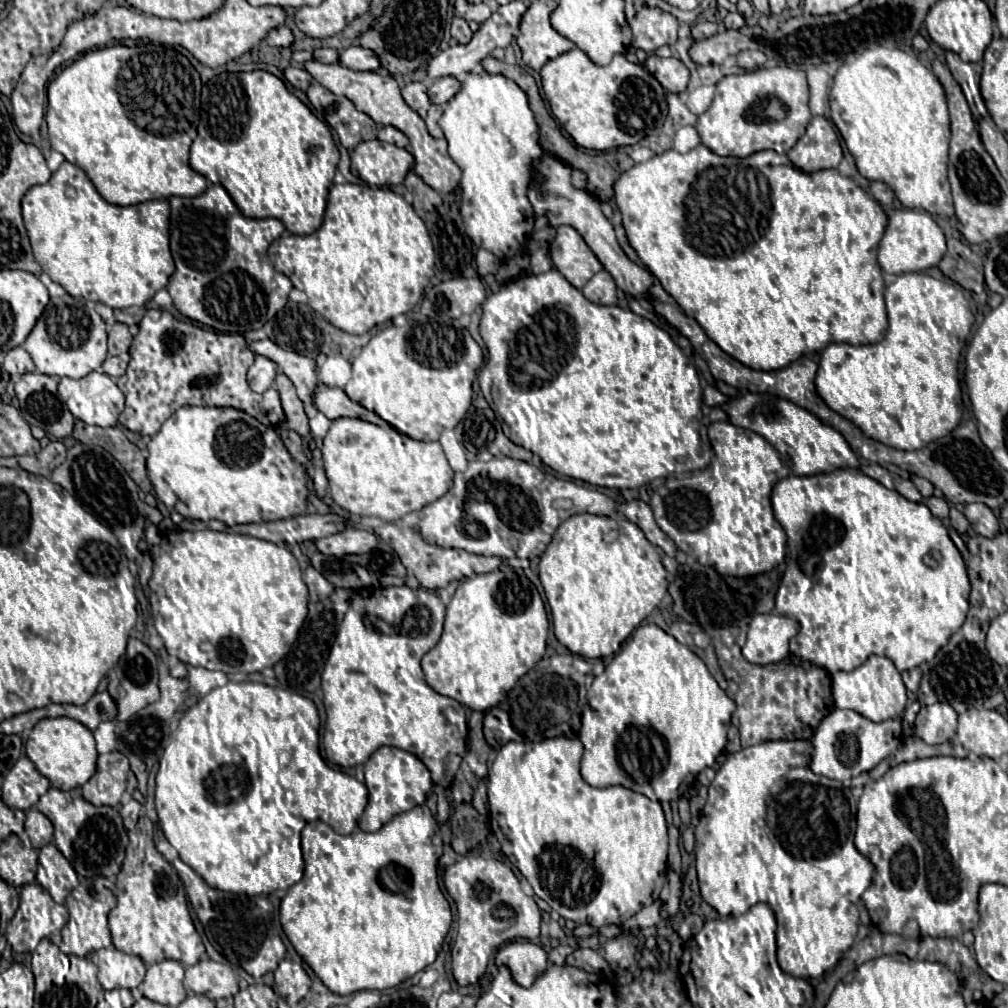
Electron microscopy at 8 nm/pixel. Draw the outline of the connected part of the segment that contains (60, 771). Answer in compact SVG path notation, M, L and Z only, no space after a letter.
M43 718L41 722L37 722L33 732L29 734L25 752L27 758L37 766L37 770L51 782L51 786L59 790L79 788L95 774L97 750L93 732L71 718Z

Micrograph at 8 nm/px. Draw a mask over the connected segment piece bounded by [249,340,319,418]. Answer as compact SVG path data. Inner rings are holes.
M261 340L261 342L249 343L249 348L255 354L267 356L273 362L279 364L279 368L289 376L289 380L295 384L299 398L305 404L305 412L309 414L309 418L313 418L319 410L313 404L313 392L319 386L319 374L317 374L317 364L315 360L301 356L297 352L287 352L283 348L279 348L275 342L271 340Z

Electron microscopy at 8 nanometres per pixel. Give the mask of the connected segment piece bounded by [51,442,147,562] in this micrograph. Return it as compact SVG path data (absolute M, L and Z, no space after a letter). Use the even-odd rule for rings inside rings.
M73 444L67 452L67 458L57 470L51 474L51 482L65 488L77 502L93 514L103 526L109 526L121 546L125 548L125 556L133 562L139 556L137 542L143 536L145 530L145 508L147 504L139 500L137 496L137 484L129 478L129 474L123 470L123 466L103 448L99 446L85 446L85 444Z

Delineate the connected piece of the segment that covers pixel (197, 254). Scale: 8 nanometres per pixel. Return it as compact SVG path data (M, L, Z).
M211 184L203 194L199 194L199 196L193 196L193 198L183 198L183 196L171 196L169 198L169 204L171 204L171 230L169 230L169 238L171 238L171 254L173 254L173 260L175 260L175 272L171 274L171 278L169 278L169 284L167 284L167 292L171 294L171 298L173 298L173 302L175 302L175 308L181 312L181 314L185 314L185 316L189 316L191 320L197 320L197 322L201 322L201 324L205 324L205 326L211 326L211 328L215 328L215 330L219 330L219 332L229 332L229 334L245 334L245 332L249 332L249 330L255 330L255 328L261 328L265 322L269 322L283 306L285 306L285 302L287 302L287 296L289 299L296 302L297 304L308 304L308 298L305 294L305 286L303 286L303 282L299 280L299 276L293 272L293 260L291 260L291 250L289 250L289 246L287 246L287 242L285 242L285 238L289 238L289 236L301 236L294 235L292 233L284 233L285 228L283 228L283 224L281 221L277 220L277 218L265 218L265 220L257 220L257 218L249 218L247 216L243 216L241 214L241 210L235 206L235 202L231 200L231 196L227 194L227 190L221 186L221 184Z

